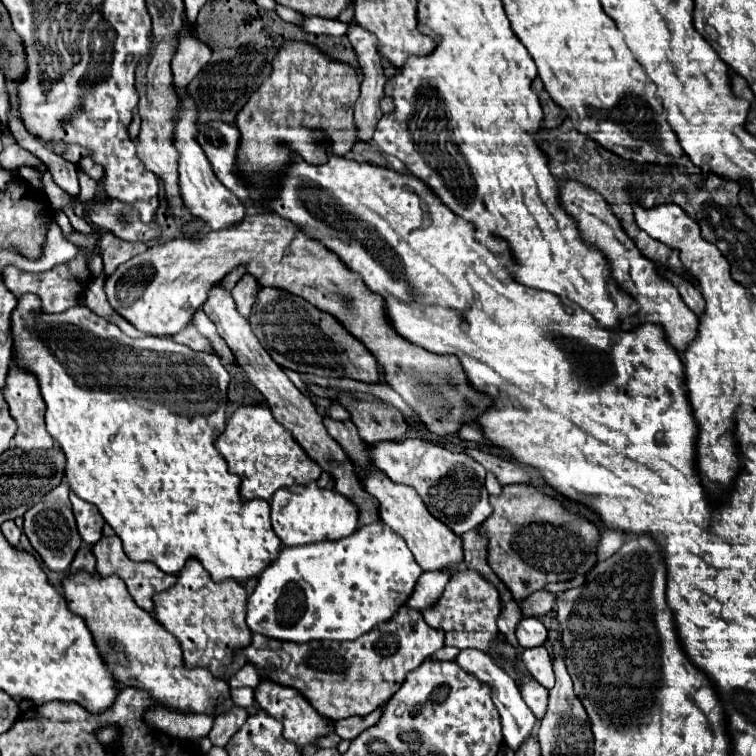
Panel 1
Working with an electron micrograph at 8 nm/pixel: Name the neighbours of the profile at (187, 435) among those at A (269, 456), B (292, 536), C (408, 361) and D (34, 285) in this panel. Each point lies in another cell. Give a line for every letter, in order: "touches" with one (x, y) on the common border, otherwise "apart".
A: touches (233, 473)
B: touches (271, 523)
C: touches (158, 336)
D: touches (40, 303)

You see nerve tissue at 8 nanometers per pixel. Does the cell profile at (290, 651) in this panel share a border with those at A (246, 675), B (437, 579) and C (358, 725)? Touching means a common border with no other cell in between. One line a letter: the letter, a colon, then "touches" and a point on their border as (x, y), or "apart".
A: touches (255, 669)
B: touches (412, 608)
C: touches (360, 715)

